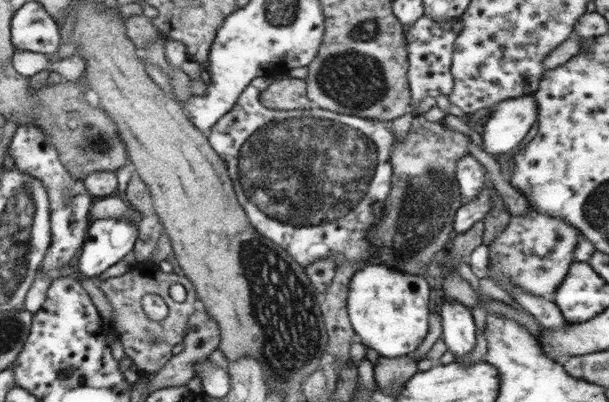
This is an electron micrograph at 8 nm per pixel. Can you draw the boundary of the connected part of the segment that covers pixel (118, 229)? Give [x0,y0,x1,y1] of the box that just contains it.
[76,218,138,279]

